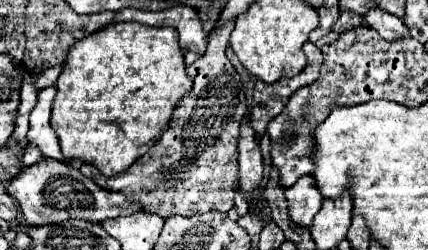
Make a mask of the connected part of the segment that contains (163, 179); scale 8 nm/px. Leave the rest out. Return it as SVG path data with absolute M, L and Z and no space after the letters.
M228 22L208 36L206 52L186 68L194 88L184 100L180 100L172 114L170 128L148 150L148 154L138 158L124 174L118 174L116 178L104 178L92 164L82 164L80 172L92 178L92 182L98 186L140 202L144 212L152 212L162 218L172 214L192 216L208 210L228 212L234 206L232 190L238 186L236 144L240 124L246 114L246 96L240 76L224 54L232 28L234 22Z

